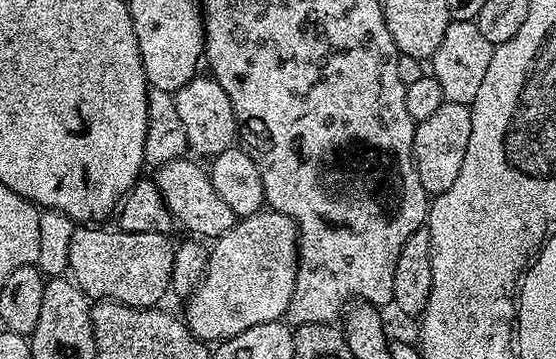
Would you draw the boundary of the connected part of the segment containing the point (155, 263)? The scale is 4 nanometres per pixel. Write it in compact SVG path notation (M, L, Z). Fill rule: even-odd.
M77 227L70 235L68 272L72 280L84 291L86 297L101 303L116 301L118 305L130 305L136 309L156 306L160 302L157 300L171 289L174 242L169 242L170 238L164 233L123 233L112 228L101 228L105 227Z

